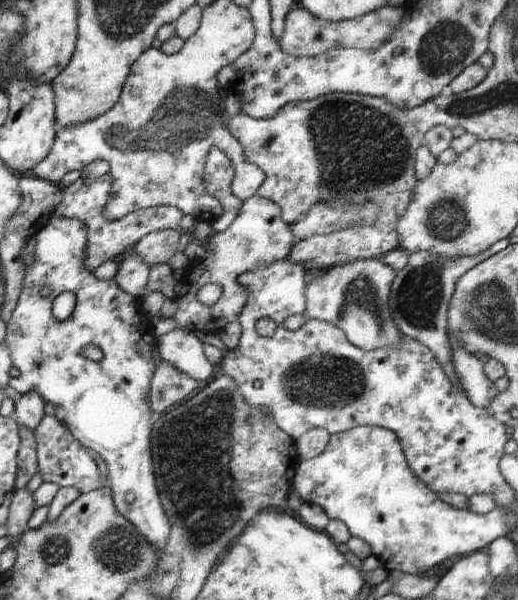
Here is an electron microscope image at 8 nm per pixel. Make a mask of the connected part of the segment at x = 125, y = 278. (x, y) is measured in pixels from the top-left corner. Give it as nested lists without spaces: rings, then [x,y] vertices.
[[[126,253],[118,261],[118,274],[113,278],[120,290],[135,297],[142,297],[147,293],[148,272],[150,266],[136,253]]]

